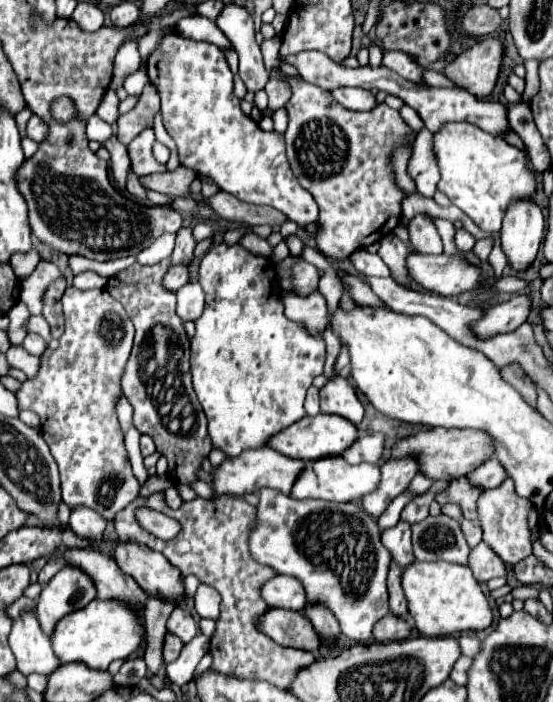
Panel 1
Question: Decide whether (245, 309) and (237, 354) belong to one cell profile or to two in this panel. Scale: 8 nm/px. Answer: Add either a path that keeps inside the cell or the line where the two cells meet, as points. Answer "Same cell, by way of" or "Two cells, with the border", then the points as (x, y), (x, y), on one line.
Same cell, by way of (238, 353)

